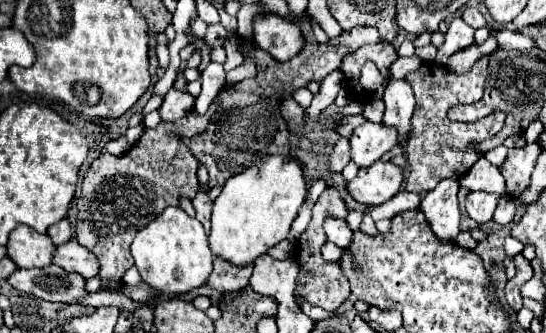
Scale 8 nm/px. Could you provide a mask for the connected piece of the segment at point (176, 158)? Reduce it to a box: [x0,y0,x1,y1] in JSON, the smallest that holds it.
[76,97,218,281]

